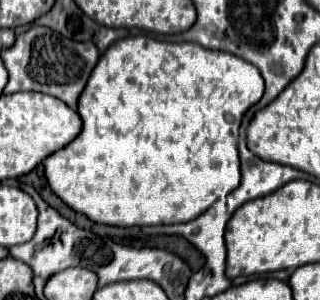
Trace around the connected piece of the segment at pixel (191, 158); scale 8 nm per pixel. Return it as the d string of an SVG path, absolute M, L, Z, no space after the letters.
M147 35L125 37L121 41L115 41L107 49L107 53L99 57L95 69L91 71L91 77L87 79L87 85L83 93L79 95L79 105L77 105L77 113L83 121L81 133L67 147L47 157L47 161L43 163L45 179L49 187L53 189L53 193L63 203L67 203L73 211L83 213L95 223L131 227L131 225L163 225L163 223L191 221L199 217L203 211L207 211L221 195L225 197L235 187L239 187L241 173L239 173L239 151L237 151L237 127L241 125L245 111L251 105L255 105L261 99L261 95L263 95L263 77L259 69L255 69L255 65L243 61L241 57L235 57L223 51L203 49L201 45L195 45L195 43L167 43L167 41L157 41L153 37L147 37Z

